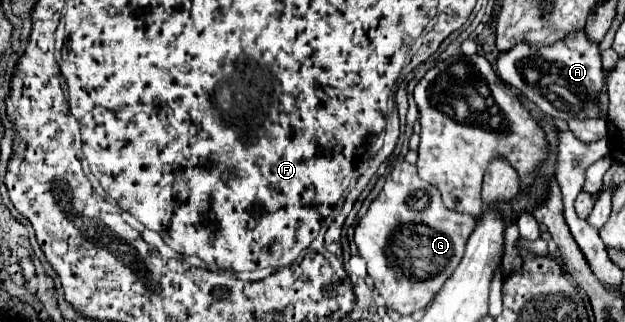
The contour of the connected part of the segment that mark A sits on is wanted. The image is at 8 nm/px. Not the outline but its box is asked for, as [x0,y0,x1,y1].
[496,30,604,120]

